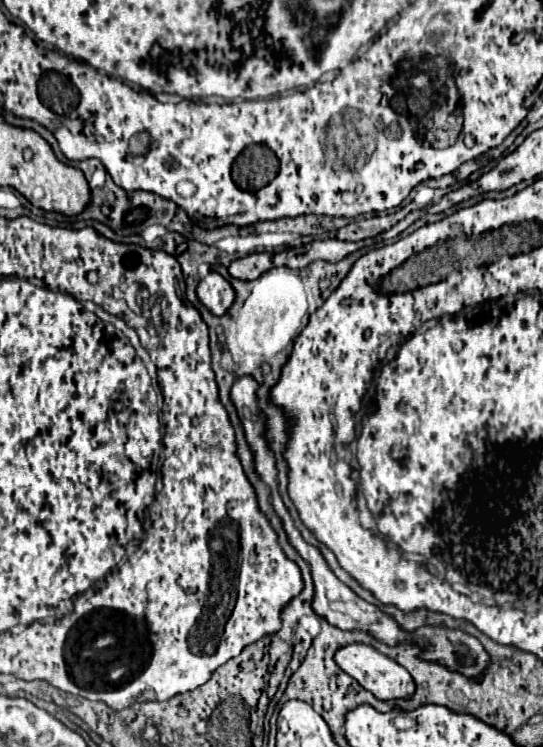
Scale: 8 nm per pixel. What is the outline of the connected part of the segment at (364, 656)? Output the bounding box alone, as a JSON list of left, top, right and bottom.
[334,643,414,699]

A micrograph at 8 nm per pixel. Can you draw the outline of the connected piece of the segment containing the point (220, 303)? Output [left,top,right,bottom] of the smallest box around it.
[196,271,234,317]

